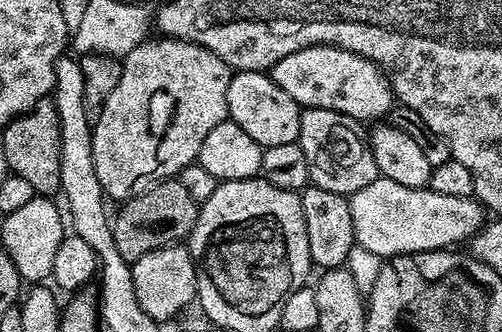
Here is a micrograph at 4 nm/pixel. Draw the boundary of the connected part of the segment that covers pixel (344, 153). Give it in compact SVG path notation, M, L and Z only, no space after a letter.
M306 107L300 112L300 138L302 153L306 153L306 165L310 165L310 183L313 187L330 189L330 193L350 197L358 189L370 185L380 175L374 161L372 144L359 131L357 120L334 109Z

